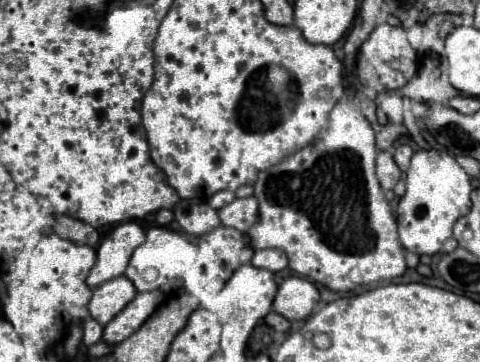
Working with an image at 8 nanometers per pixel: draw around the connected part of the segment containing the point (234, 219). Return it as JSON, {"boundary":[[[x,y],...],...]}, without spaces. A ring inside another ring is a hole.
{"boundary":[[[254,197],[234,199],[226,207],[222,207],[218,215],[220,215],[222,225],[234,227],[238,231],[246,231],[258,221],[258,201]]]}

